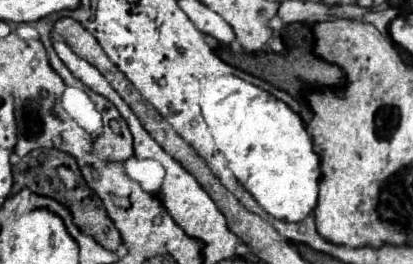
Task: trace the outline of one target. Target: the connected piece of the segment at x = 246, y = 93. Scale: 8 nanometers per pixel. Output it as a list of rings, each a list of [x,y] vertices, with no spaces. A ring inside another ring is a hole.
[[[228,74],[202,80],[200,108],[230,170],[264,212],[284,222],[302,222],[316,208],[318,182],[322,176],[320,156],[314,150],[302,118],[286,102]]]

